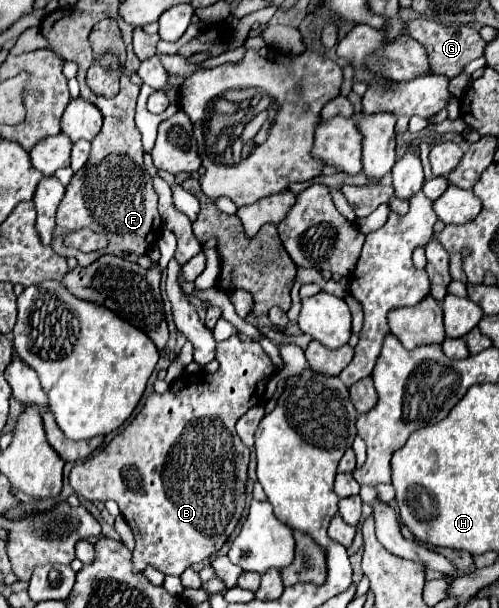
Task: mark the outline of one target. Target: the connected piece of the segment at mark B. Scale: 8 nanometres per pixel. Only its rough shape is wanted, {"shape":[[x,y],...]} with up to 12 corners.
{"shape":[[217,343],[217,373],[149,395],[71,469],[135,529],[133,571],[179,577],[241,519],[235,423],[273,365]]}

